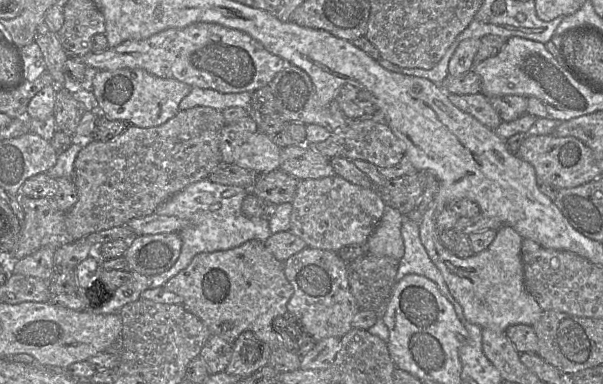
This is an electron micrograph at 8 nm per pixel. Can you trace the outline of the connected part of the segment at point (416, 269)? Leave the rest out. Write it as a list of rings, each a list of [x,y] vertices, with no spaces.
[[[404,216],[401,235],[404,243],[404,255],[399,262],[394,286],[408,274],[425,276],[435,282],[441,293],[452,303],[458,319],[464,320],[461,305],[450,293],[440,270],[433,263],[421,242],[419,223]]]

